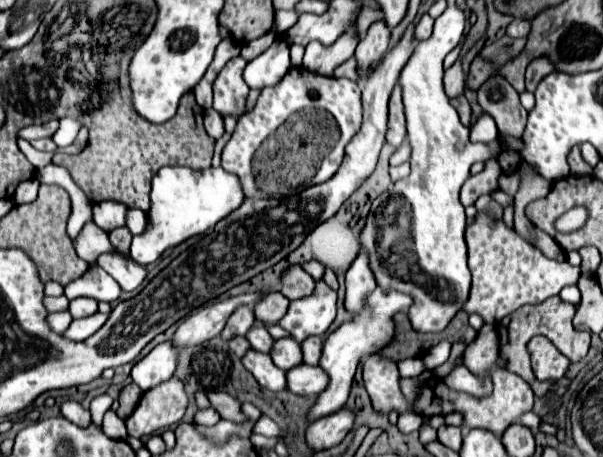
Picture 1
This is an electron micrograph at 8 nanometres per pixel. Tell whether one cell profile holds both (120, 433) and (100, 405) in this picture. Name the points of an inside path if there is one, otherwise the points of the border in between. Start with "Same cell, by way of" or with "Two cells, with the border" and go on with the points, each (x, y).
Two cells, with the border (101, 428), (104, 415), (109, 410), (111, 410)

